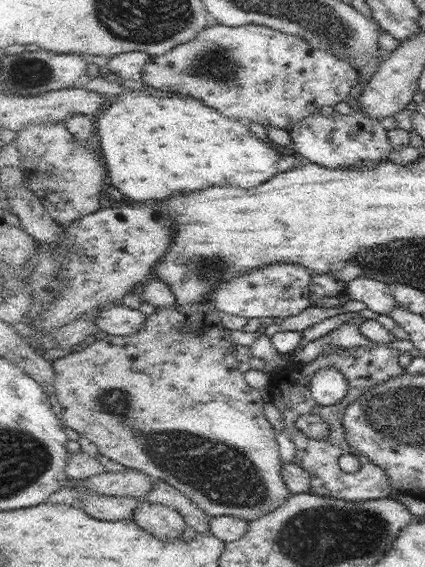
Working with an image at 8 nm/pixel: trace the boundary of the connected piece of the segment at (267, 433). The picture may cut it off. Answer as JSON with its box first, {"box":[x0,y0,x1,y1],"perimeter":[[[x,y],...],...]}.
{"box":[50,299,294,522],"perimeter":[[[213,299],[194,306],[178,305],[176,308],[157,308],[156,313],[148,317],[145,329],[138,334],[125,337],[100,335],[90,346],[81,347],[65,355],[58,355],[54,361],[57,380],[50,389],[57,395],[62,406],[61,415],[66,426],[78,432],[80,436],[86,436],[98,444],[104,457],[110,457],[127,468],[140,470],[156,480],[166,480],[178,489],[182,497],[190,497],[213,517],[239,516],[252,522],[288,503],[294,494],[285,480],[286,462],[280,458],[277,429],[266,412],[268,400],[262,390],[250,386],[245,372],[240,370],[241,361],[236,356],[237,344],[228,336],[228,329],[221,317],[221,310]]]}

